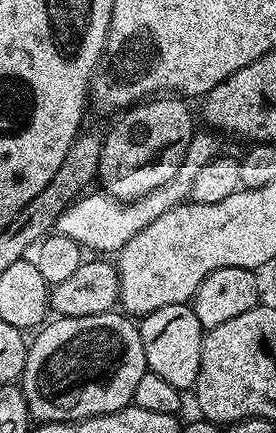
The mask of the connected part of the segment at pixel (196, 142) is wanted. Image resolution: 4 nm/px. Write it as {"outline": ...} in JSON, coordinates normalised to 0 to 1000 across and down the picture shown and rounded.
{"outline":[[[714,300],[699,309],[645,400],[630,400],[630,409],[601,418],[601,427],[572,427],[572,436],[558,436],[529,455],[475,464],[438,464],[409,450],[373,446],[351,446],[351,450],[308,446],[257,478],[232,485],[225,501],[210,501],[196,527],[199,540],[254,547],[322,582],[348,580],[333,584],[391,584],[377,580],[428,584],[457,566],[457,557],[486,547],[486,538],[529,529],[529,520],[543,520],[543,510],[572,510],[572,501],[587,501],[601,483],[645,476],[692,453],[703,406],[728,395],[732,381],[746,381],[772,367],[790,349],[786,314],[764,300],[736,300]]]}

